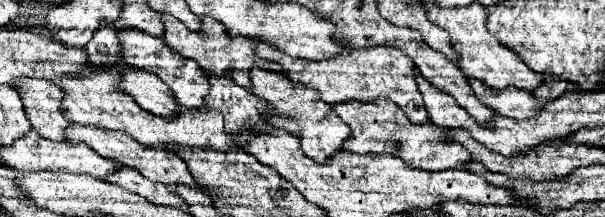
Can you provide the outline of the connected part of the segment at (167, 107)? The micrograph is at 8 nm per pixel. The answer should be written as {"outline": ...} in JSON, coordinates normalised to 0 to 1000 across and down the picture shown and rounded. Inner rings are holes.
{"outline":[[[208,318],[202,346],[198,401],[221,447],[221,465],[258,530],[271,530],[274,548],[284,548],[291,512],[301,512],[301,493],[284,456],[284,419],[271,401],[261,346],[231,327],[231,318]]]}

